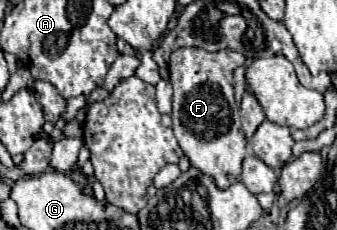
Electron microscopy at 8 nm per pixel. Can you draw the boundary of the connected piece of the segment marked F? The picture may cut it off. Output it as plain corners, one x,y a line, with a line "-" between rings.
181,47
181,49
175,49
175,51
171,53
171,61
169,61
169,73
171,73
169,81
171,81
171,85
173,85
173,113
171,113
171,117
173,117
173,133
175,133
177,141
179,141
179,147
181,147
183,153
189,157
191,165
193,165
195,169
201,169
205,175
213,177
213,179
217,181
217,187
221,187
221,189
229,187
233,181
239,179
239,175
241,175
241,163
243,163
243,159
247,157
247,145
249,145
249,143
247,143
247,139
245,139
245,135
243,135
243,131
241,131
241,113
239,113
239,105
235,103
233,85
231,85
231,83
233,83
233,71
235,71
237,67
241,67
243,63
245,63
245,57
243,57
241,53
237,53
237,51
221,49
221,51
211,53
211,51
205,51
205,49
199,49
199,47

